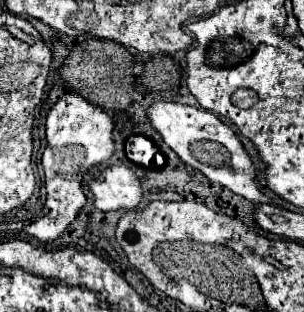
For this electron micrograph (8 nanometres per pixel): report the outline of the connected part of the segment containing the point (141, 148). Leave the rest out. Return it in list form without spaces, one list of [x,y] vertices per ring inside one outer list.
[[[131,136],[125,144],[126,157],[136,165],[154,169],[161,169],[166,163],[164,155],[160,153],[151,139],[144,136]]]

